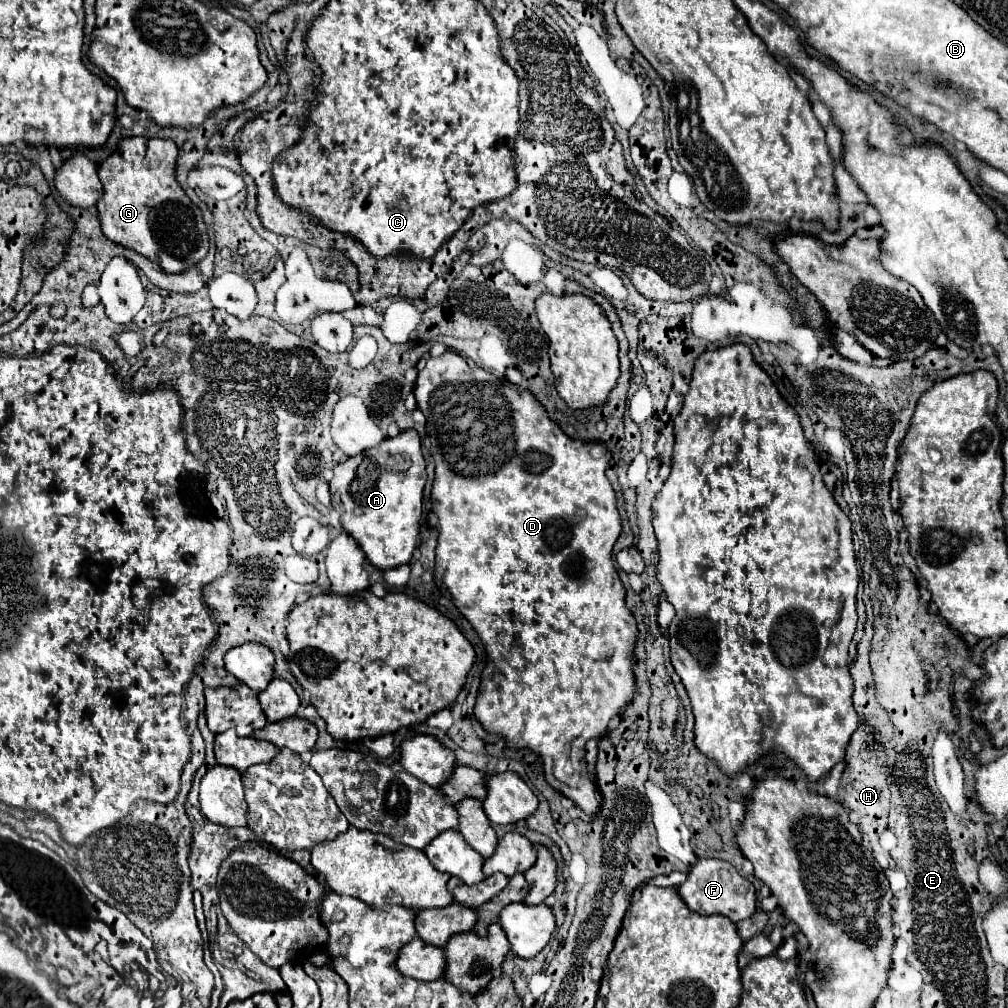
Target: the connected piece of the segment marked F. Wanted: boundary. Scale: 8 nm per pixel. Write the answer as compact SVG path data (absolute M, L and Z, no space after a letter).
M699 859L691 867L687 881L679 887L679 895L683 897L683 901L687 903L691 911L701 913L701 915L719 913L719 915L729 917L733 923L749 919L757 907L757 895L755 895L753 883L741 877L731 863L721 861L721 859Z

